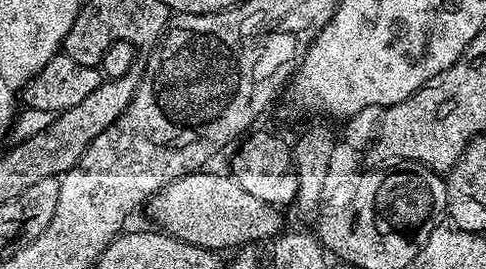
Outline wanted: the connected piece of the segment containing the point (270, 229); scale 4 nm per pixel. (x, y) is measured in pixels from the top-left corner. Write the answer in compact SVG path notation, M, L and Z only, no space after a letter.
M197 171L176 177L149 198L146 210L148 209L151 217L156 221L157 228L171 237L176 237L179 241L219 253L232 247L238 249L254 245L257 244L256 241L266 240L265 242L267 242L285 232L286 224L284 225L284 217L281 214L283 212L277 206L265 203L256 195L250 194L250 191L237 180L235 182L226 175L208 172Z

